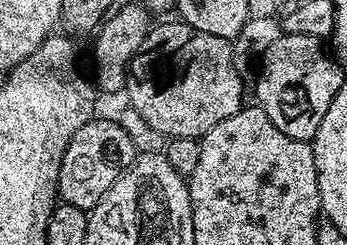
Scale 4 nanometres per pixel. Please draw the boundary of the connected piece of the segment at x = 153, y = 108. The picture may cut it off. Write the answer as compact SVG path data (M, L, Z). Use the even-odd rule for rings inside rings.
M161 24L150 27L143 46L131 58L129 71L125 73L124 95L129 95L128 107L134 108L151 126L161 133L162 137L200 138L207 135L224 119L231 118L243 107L241 101L242 73L233 58L233 45L228 40L215 34L203 34L203 30L195 30L190 24Z

